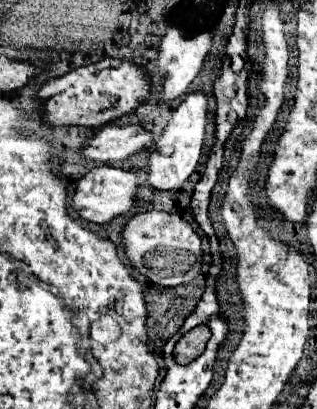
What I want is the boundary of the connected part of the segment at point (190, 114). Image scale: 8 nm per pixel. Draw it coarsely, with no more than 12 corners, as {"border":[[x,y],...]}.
{"border":[[185,96],[149,150],[147,186],[179,190],[199,164],[207,96]]}

